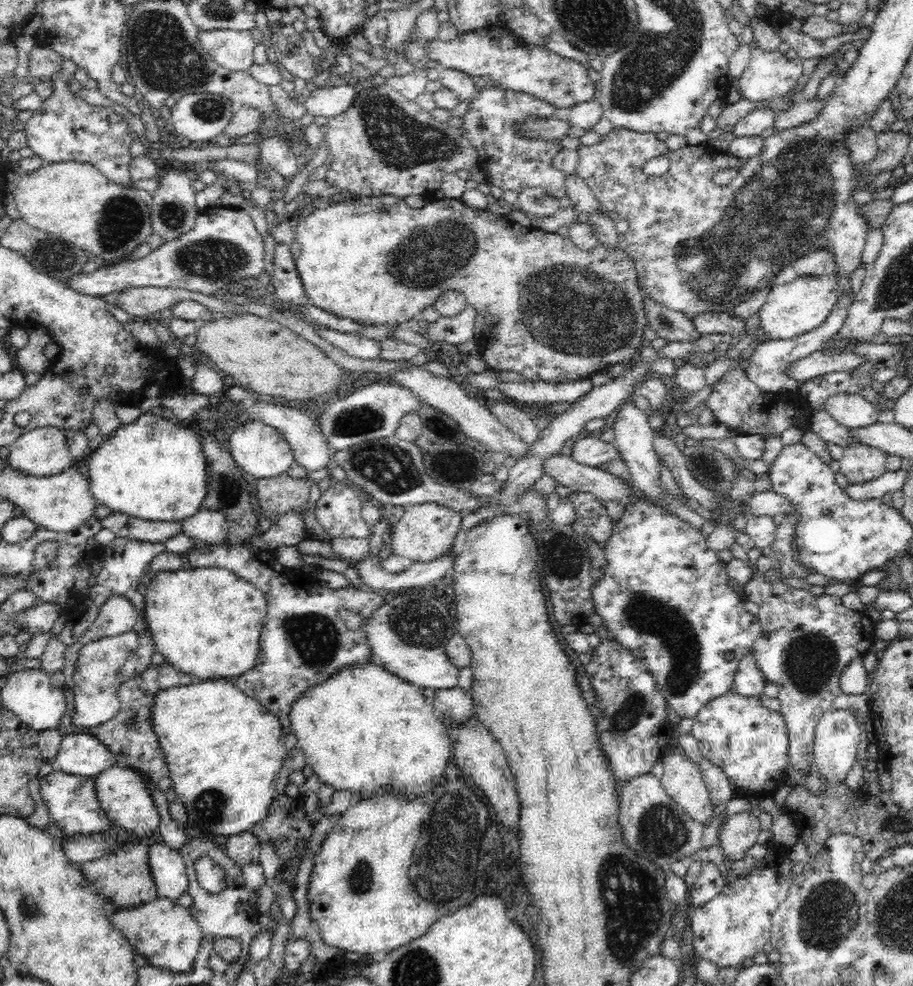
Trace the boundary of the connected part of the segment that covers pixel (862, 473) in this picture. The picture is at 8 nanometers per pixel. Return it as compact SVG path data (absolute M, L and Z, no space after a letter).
M862 444L844 448L843 457L839 460L840 472L853 485L876 480L887 471L888 455L886 451Z

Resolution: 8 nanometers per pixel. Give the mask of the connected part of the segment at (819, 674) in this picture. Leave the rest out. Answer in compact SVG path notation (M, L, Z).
M754 573L751 581L743 586L746 601L756 602L759 606L757 617L760 619L761 633L754 640L752 656L768 684L777 684L778 699L784 715L789 738L789 765L794 771L805 775L814 774L813 746L815 728L820 717L833 709L832 702L842 694L840 678L844 668L852 659L861 658L870 651L875 641L875 620L868 618L862 610L842 605L840 597L823 594L812 595L806 589L796 589L781 581L768 581L764 576Z

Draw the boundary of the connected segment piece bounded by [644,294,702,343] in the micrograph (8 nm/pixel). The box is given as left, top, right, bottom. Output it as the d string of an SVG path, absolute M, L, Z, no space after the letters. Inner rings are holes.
M646 294L644 298L644 313L648 320L648 328L667 343L670 342L694 342L700 338L694 324L682 312L668 309Z

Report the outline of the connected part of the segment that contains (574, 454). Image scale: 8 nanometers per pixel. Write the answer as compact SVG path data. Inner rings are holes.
M584 434L576 438L570 452L571 457L576 462L584 466L607 470L620 477L620 479L628 481L630 487L632 487L632 495L638 495L638 498L642 498L641 492L637 490L637 486L631 480L630 471L626 463L621 459L618 449L613 444Z

